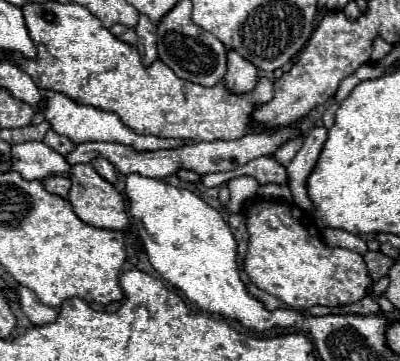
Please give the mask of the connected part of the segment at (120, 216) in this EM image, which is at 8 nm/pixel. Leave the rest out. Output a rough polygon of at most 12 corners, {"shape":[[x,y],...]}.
{"shape":[[89,163],[73,165],[69,201],[101,229],[129,225],[125,199]]}

